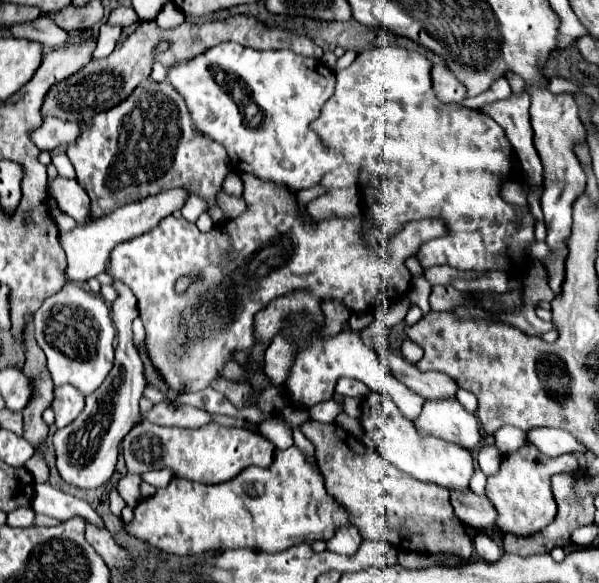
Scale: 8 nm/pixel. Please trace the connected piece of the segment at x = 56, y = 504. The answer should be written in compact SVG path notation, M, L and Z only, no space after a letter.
M35 484L33 510L37 514L47 514L61 522L81 516L81 518L87 518L89 522L95 522L95 526L103 526L99 514L85 500L69 496L61 490L53 488L51 484Z

